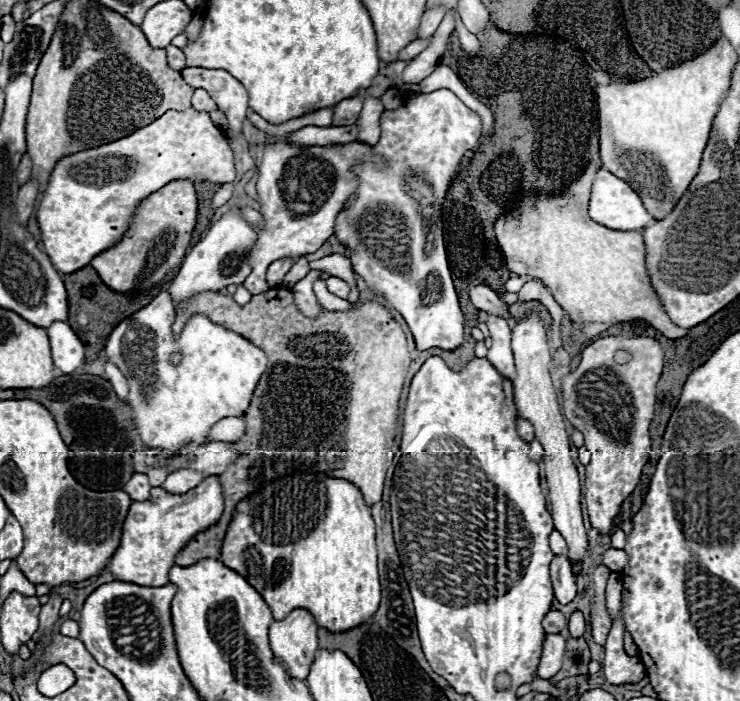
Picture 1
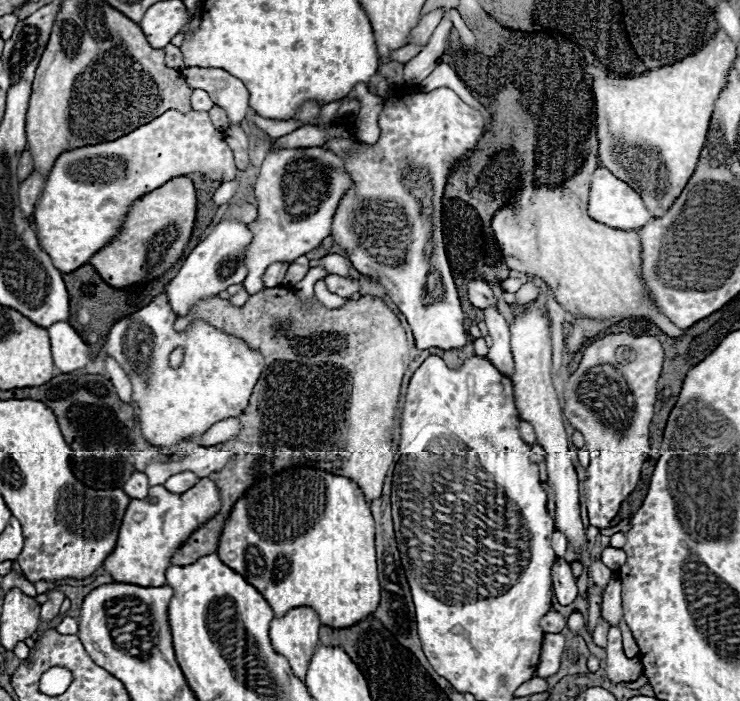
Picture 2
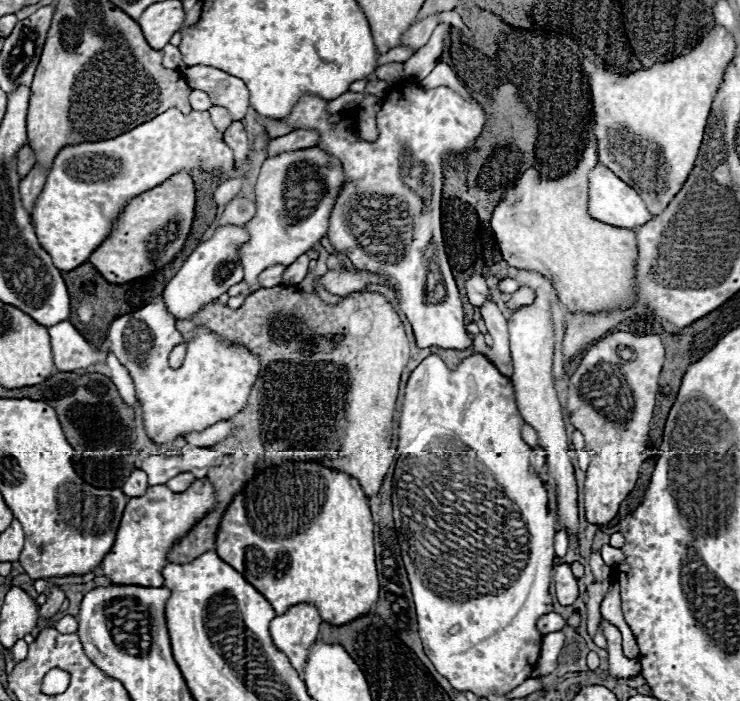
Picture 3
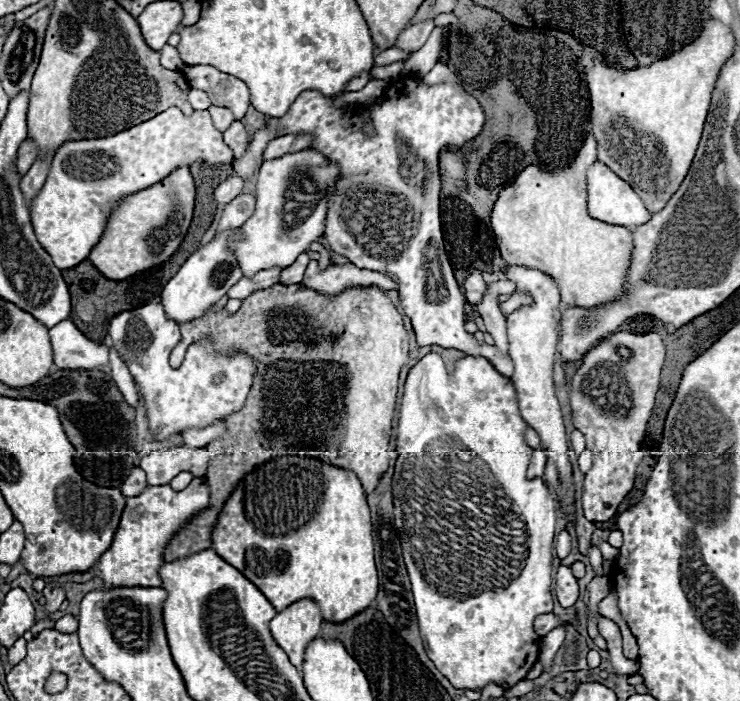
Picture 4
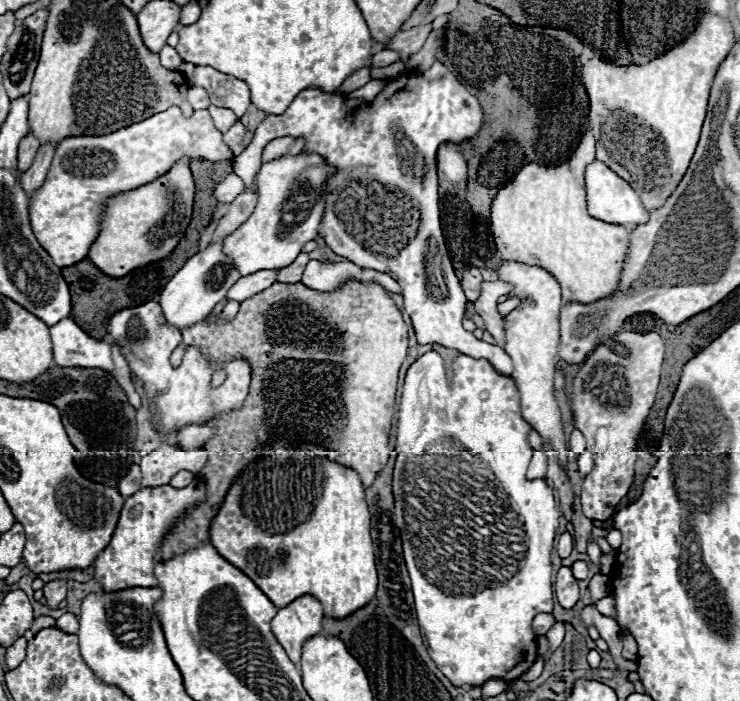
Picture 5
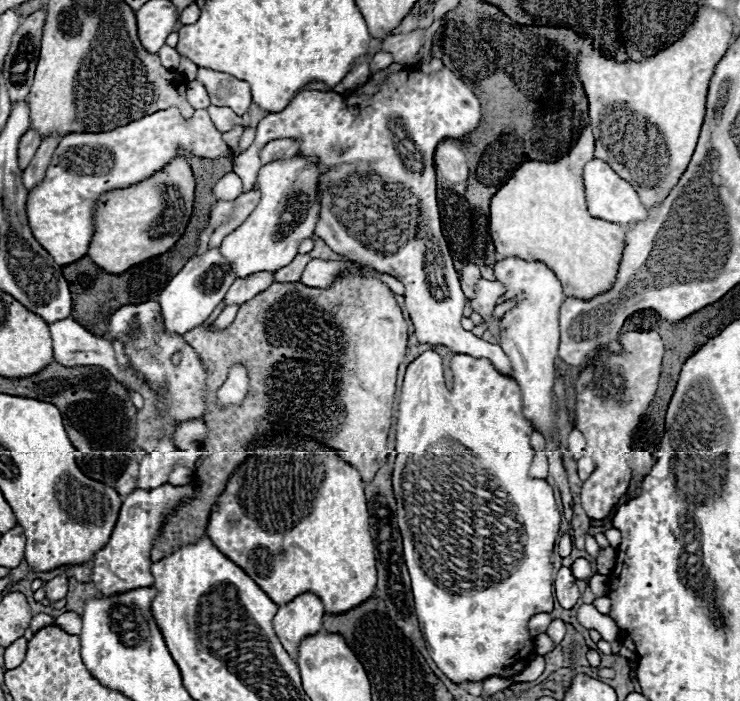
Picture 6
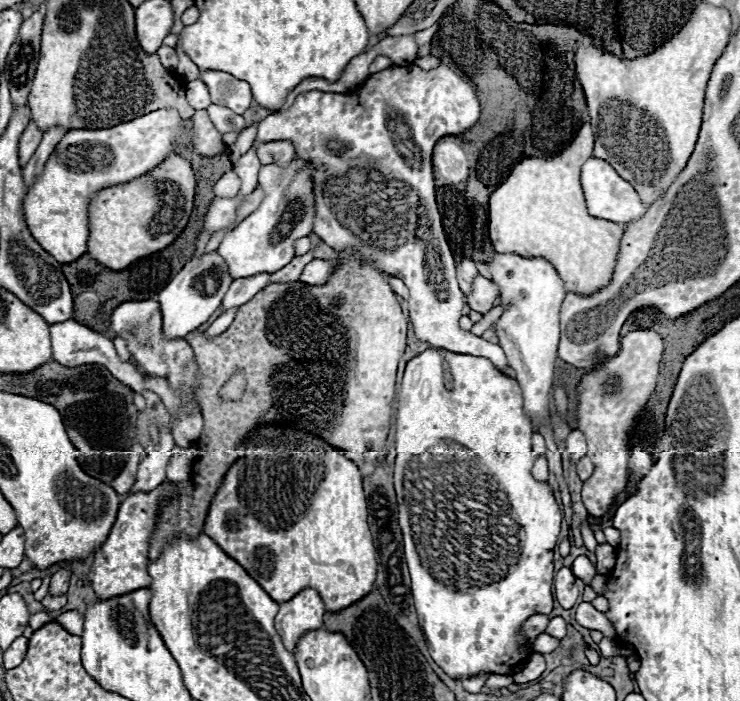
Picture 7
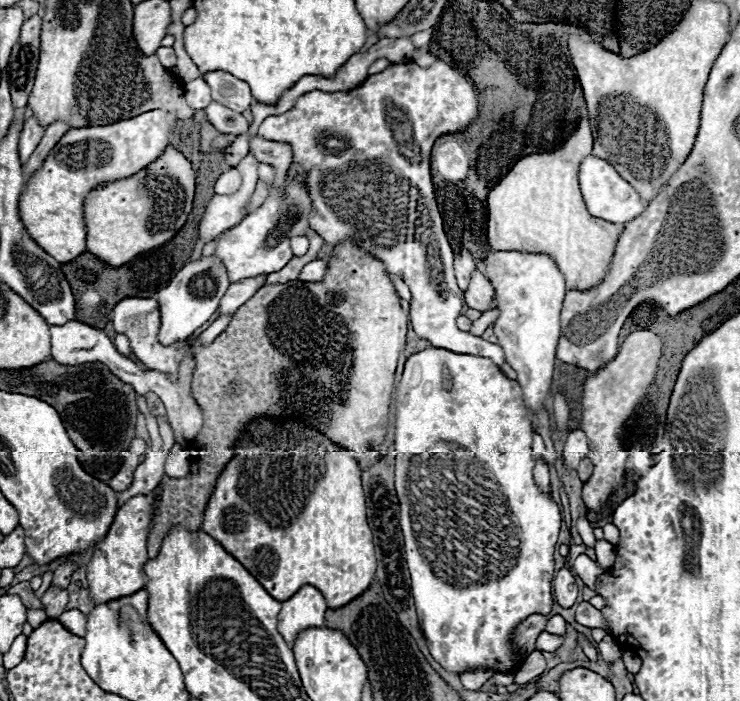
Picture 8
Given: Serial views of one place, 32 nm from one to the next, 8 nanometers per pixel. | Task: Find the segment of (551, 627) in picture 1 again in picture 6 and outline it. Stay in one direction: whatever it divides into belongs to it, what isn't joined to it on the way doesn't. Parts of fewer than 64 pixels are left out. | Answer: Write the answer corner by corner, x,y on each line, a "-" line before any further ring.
536,614
536,616
532,616
530,622
528,622
528,632
530,632
530,636
538,636
538,634
546,632
546,628
548,628
550,622
552,622
550,614

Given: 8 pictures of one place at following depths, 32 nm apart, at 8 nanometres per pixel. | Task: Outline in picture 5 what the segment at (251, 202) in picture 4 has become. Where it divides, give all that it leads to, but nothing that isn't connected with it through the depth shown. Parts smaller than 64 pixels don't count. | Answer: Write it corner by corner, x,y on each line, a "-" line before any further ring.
244,192
244,194
240,194
230,204
230,210
228,210
226,218
222,218
222,222
218,224
218,228
216,228
214,236
212,236
212,242
220,242
224,236
232,234
232,230
236,230
240,224
244,224
246,218
252,214
256,202
258,202
258,194
256,192

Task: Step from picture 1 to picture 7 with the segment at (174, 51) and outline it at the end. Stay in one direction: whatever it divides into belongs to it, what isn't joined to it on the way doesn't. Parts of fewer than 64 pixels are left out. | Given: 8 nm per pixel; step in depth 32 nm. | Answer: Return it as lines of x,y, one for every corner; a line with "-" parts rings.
162,46
162,48
160,48
156,54
160,56
160,62
162,62
162,64
164,64
168,70
176,68
176,64
178,64
178,58
176,58
176,52
174,52
174,48

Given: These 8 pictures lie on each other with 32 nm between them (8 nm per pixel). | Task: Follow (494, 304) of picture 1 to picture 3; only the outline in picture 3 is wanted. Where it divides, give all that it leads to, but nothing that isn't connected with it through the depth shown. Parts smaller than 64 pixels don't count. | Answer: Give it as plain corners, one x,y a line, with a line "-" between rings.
474,274
466,280
466,292
468,292
468,300
474,306
482,306
488,300
488,284
484,282
484,278
480,274

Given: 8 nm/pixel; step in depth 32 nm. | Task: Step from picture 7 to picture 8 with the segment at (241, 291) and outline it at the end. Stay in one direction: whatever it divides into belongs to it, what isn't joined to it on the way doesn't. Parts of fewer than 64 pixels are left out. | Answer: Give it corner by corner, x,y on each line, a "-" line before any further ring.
248,278
248,282
230,284
230,288
226,290
226,294
222,296
220,306
218,306
220,316
234,314
248,298
252,298
252,294
262,286
262,282
264,282
264,278

